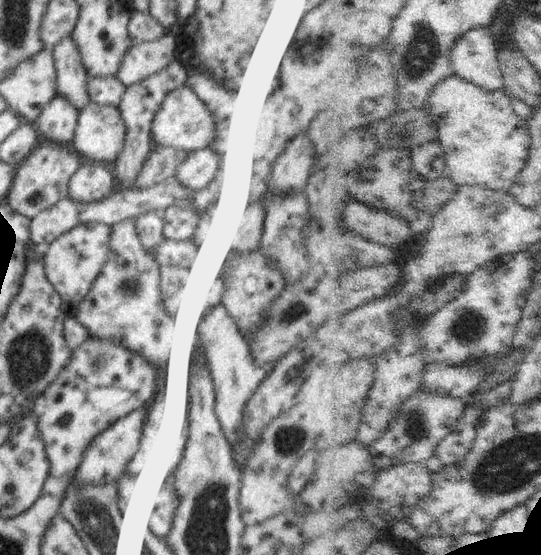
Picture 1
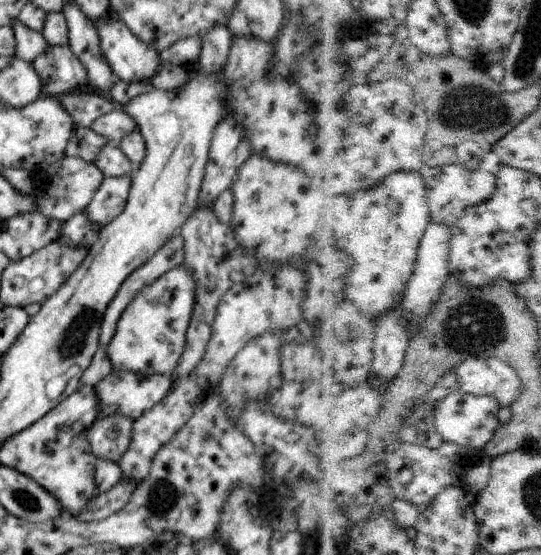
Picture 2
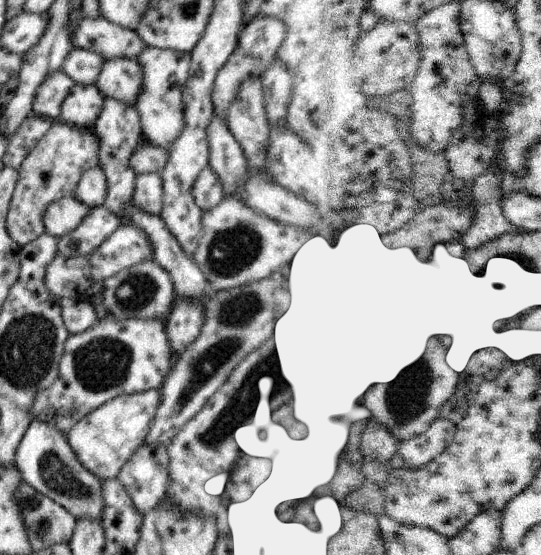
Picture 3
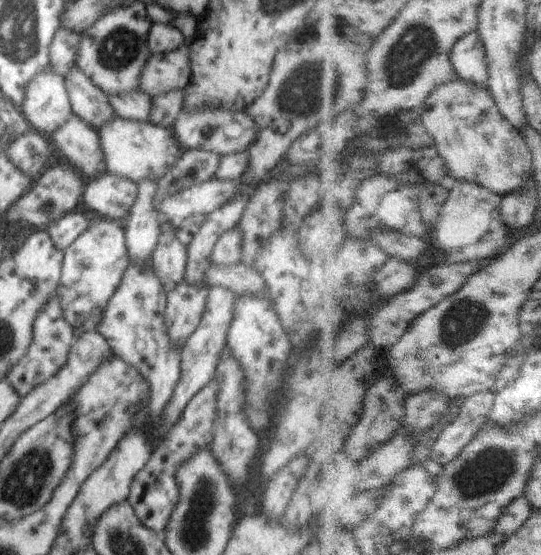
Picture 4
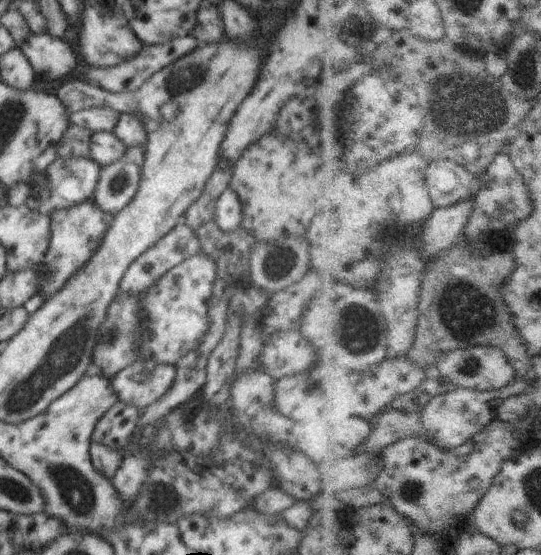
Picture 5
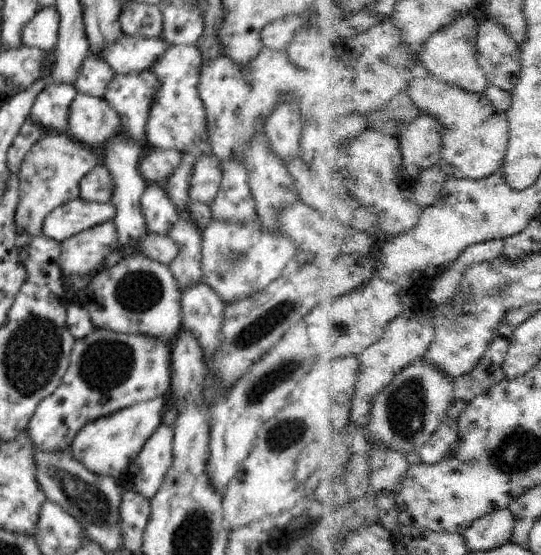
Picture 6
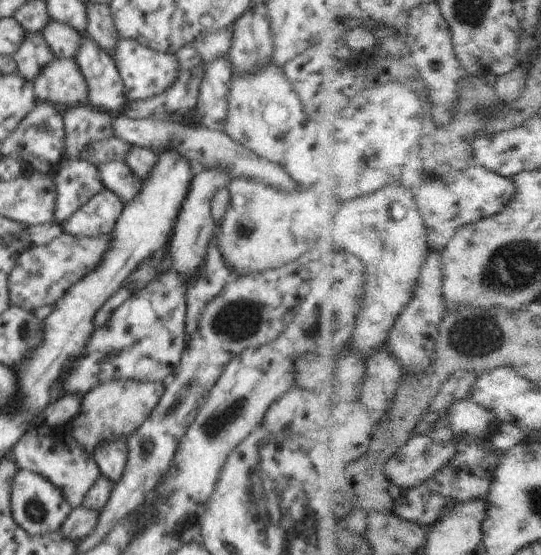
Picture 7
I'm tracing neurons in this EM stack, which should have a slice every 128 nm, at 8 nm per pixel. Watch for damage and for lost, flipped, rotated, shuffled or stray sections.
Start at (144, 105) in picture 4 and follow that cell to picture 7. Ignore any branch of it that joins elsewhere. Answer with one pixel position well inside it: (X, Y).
(63, 41)

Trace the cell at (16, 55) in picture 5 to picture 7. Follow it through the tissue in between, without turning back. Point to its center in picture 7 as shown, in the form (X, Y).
(9, 100)

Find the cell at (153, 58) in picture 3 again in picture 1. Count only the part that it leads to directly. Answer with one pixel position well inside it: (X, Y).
(182, 121)

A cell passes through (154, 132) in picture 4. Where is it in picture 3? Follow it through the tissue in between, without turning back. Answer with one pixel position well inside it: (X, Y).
(84, 104)

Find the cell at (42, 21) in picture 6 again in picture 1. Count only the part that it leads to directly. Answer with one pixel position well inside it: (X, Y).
(60, 20)

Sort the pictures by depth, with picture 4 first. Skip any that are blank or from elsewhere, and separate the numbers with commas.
4, 1, 6, 3, 7, 2, 5

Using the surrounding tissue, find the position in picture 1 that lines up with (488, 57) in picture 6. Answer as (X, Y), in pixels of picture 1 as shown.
(495, 59)

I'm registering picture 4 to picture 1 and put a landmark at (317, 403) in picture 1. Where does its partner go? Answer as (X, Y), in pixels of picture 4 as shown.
(312, 402)

